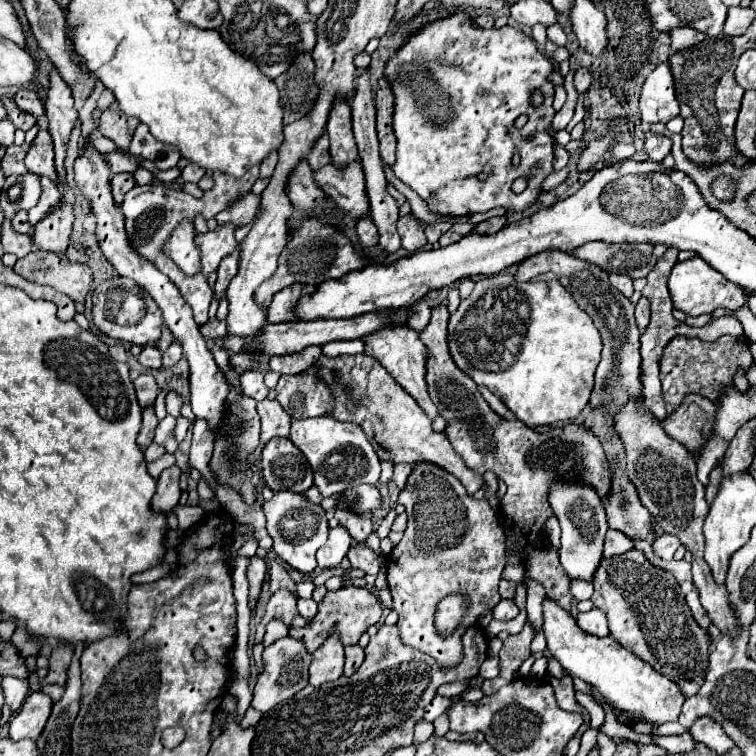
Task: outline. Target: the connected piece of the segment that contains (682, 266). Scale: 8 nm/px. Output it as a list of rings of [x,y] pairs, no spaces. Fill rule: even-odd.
[[[691,258],[687,262],[677,262],[671,270],[669,276],[669,292],[671,292],[671,300],[673,306],[677,310],[687,312],[689,316],[699,316],[699,314],[711,314],[717,308],[729,308],[729,310],[737,310],[743,306],[745,302],[745,294],[743,288],[725,280],[723,274],[719,274],[717,270],[713,270],[703,258]]]

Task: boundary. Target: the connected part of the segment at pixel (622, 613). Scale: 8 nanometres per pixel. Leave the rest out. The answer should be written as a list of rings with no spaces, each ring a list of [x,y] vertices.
[[[641,550],[603,558],[593,580],[593,604],[609,618],[611,636],[671,680],[699,680],[709,670],[711,636],[697,626],[673,574],[653,566]]]

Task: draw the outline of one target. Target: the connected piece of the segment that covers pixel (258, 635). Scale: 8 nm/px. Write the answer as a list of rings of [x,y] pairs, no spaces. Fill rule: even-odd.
[[[279,590],[271,596],[269,604],[267,604],[267,610],[265,610],[265,616],[263,620],[259,622],[257,626],[257,632],[255,632],[255,640],[261,642],[265,635],[265,626],[271,622],[271,620],[281,620],[283,624],[287,624],[291,628],[291,622],[293,618],[299,614],[297,608],[295,608],[295,596],[289,592],[289,590]]]

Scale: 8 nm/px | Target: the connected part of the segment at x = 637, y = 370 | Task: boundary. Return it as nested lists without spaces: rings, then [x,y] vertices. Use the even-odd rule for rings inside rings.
[[[561,250],[541,252],[525,258],[523,262],[517,264],[513,278],[517,278],[519,282],[527,282],[543,272],[555,272],[559,282],[571,292],[577,304],[593,318],[593,324],[601,332],[603,352],[595,372],[595,386],[589,400],[591,408],[601,408],[607,416],[613,418],[613,406],[621,406],[625,398],[637,398],[637,402],[643,404],[645,396],[641,390],[641,356],[639,356],[641,334],[633,320],[635,304],[629,298],[625,298],[619,290],[613,290],[613,286],[609,286],[609,274],[605,274],[601,268],[589,262],[583,262],[579,258],[573,258]]]

